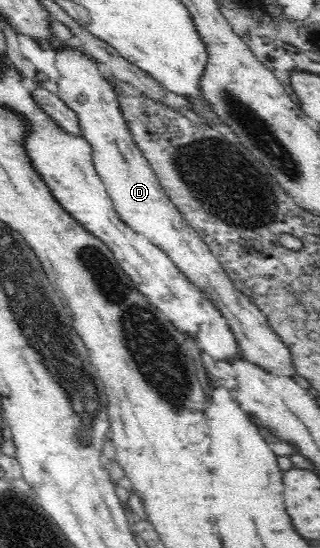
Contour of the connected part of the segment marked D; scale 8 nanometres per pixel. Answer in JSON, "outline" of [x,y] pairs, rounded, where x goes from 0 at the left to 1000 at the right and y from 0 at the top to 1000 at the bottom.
{"outline":[[[200,78],[175,86],[175,124],[184,128],[184,142],[166,157],[178,173],[206,188],[206,193],[238,206],[247,219],[247,246],[263,250],[291,276],[291,297],[309,323],[319,327],[356,380],[372,396],[419,423],[469,436],[494,447],[544,478],[547,484],[609,518],[622,522],[669,551],[684,568],[709,580],[728,602],[744,630],[756,635],[763,655],[797,668],[822,672],[831,679],[859,679],[859,684],[884,686],[897,693],[919,693],[938,681],[925,677],[919,651],[900,633],[884,628],[881,619],[850,602],[834,577],[750,533],[709,502],[700,487],[634,440],[634,434],[588,409],[531,361],[516,352],[494,323],[481,318],[463,290],[438,276],[409,237],[403,224],[388,215],[378,190],[372,190],[372,170],[363,155],[331,141],[313,117],[291,108],[291,102],[259,93],[259,86],[238,86]]]}

